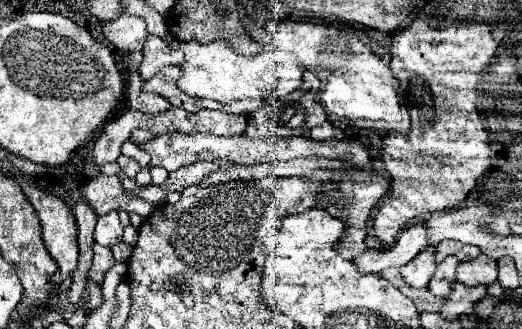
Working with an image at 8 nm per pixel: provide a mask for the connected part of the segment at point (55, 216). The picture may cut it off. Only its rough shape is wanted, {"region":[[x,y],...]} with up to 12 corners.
{"region":[[20,181],[36,209],[56,285],[78,263],[76,219],[60,197]]}

